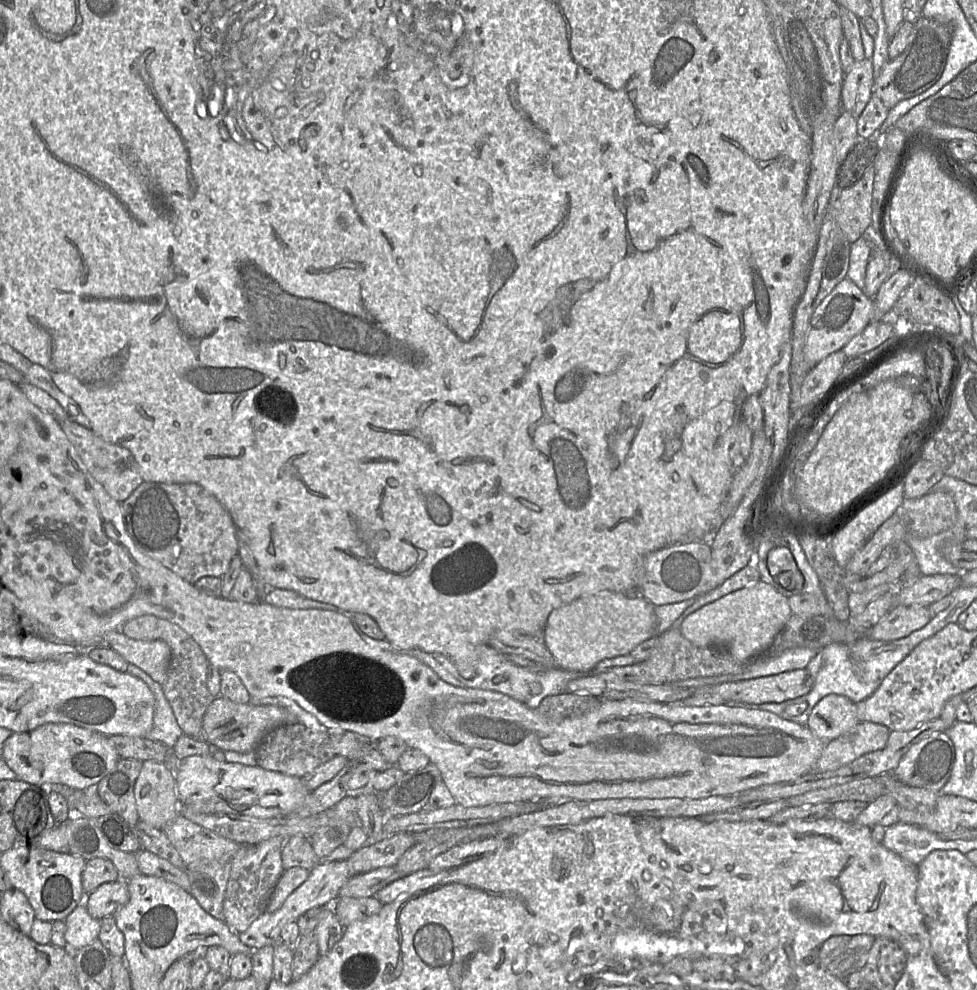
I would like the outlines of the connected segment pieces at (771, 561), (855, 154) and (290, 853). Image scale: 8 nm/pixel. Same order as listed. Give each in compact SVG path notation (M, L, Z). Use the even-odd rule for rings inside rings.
M777 546L771 549L767 556L767 564L773 578L783 587L787 588L790 582L794 584L793 589L803 587L804 578L787 547ZM781 572L785 573L783 577L781 577ZM788 574L790 574L790 578L788 578Z
M876 135L873 138L860 138L840 165L836 185L842 190L859 181L864 171L872 165L879 149L880 139Z
M295 835L288 839L282 849L282 864L284 870L302 867L308 870L322 862L315 853L309 839L303 835Z

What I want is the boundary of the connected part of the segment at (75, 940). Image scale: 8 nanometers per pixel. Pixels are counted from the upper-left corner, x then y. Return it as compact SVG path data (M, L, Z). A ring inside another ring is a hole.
M85 900L80 903L64 920L66 924L66 949L74 952L98 938L100 920L88 913Z

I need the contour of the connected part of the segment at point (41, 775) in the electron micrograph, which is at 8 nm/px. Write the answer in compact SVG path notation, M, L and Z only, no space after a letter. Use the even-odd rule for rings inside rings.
M48 723L29 732L12 733L2 749L2 759L18 779L41 787L94 788L119 758L108 736L68 723Z

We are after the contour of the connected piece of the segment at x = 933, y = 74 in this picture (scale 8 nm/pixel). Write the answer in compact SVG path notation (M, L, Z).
M919 15L914 21L906 49L882 68L874 79L872 94L879 97L890 110L900 101L925 92L940 79L944 71L951 38L950 25Z

